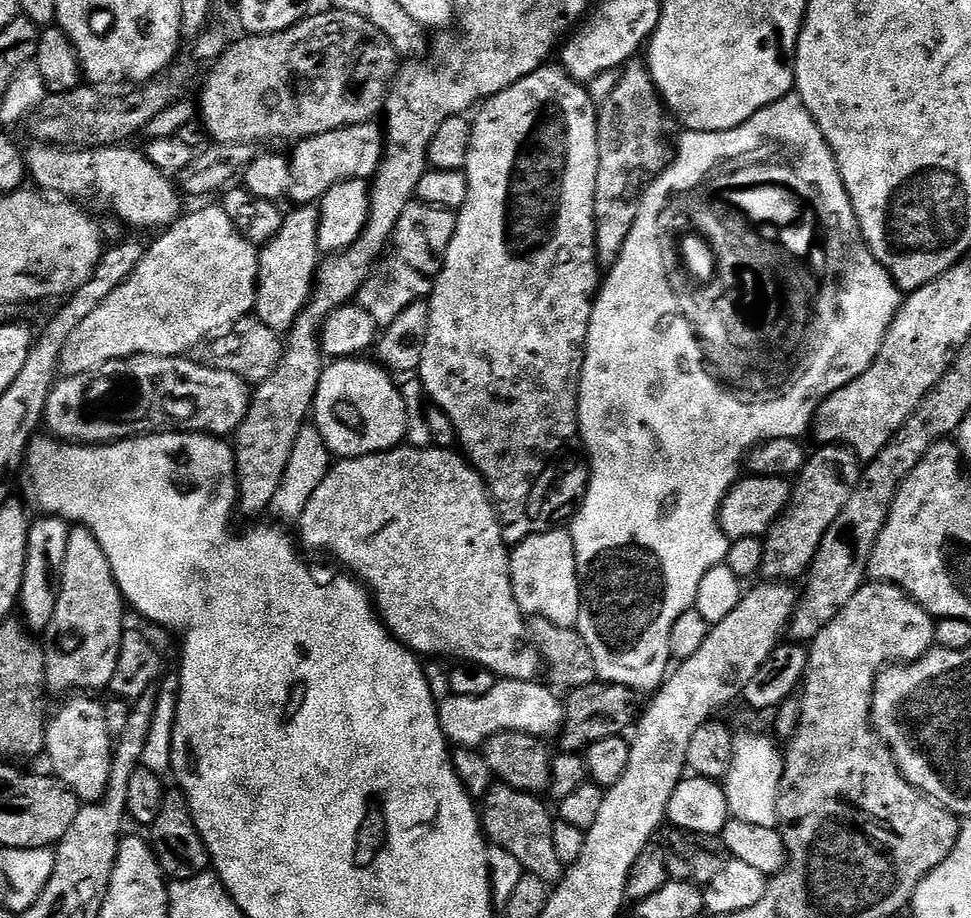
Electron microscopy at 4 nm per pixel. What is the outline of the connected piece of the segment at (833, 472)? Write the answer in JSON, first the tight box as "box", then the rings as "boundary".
{"box":[760,444,862,582],"boundary":[[[825,444],[815,450],[817,452],[807,457],[804,468],[795,477],[792,499],[784,515],[777,518],[763,537],[760,572],[765,581],[792,582],[795,576],[803,577],[807,573],[826,530],[830,530],[834,518],[842,514],[842,506],[850,502],[850,494],[854,494],[860,481],[862,464],[852,449],[839,444]]]}

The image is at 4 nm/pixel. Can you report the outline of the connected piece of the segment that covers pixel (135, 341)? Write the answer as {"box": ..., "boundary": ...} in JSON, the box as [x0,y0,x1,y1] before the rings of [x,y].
{"box":[61,206,260,377],"boundary":[[[220,206],[200,208],[197,212],[181,215],[175,224],[161,231],[156,241],[145,251],[142,262],[134,274],[94,314],[89,314],[77,328],[66,346],[62,346],[61,377],[74,374],[90,374],[106,362],[124,360],[127,356],[184,356],[195,344],[203,345],[228,331],[246,316],[253,315],[256,307],[256,279],[260,265],[260,253],[242,235]]]}

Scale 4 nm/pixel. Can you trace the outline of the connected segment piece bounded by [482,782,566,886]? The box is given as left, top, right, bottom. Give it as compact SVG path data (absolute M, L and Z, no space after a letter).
M493 783L483 798L482 827L485 837L499 851L518 858L521 869L527 875L542 878L542 882L549 886L559 884L566 871L565 865L560 864L557 851L554 850L553 823L553 813L552 816L548 813L547 806L540 798L531 792L514 790L509 784Z

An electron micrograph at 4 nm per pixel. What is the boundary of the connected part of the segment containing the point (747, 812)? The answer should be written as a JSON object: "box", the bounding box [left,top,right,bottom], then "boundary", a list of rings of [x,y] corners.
{"box":[722,732,784,828],"boundary":[[[748,732],[740,736],[739,733],[732,741],[732,761],[722,781],[731,819],[776,828],[780,819],[778,794],[783,777],[784,758],[781,749],[776,749],[775,742],[764,736],[751,736]]]}

